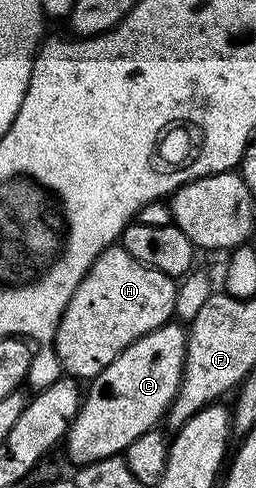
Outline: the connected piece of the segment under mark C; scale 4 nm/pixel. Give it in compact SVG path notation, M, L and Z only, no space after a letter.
M170 322L143 334L143 338L136 340L127 350L111 362L99 375L92 377L93 384L84 393L81 409L77 412L73 425L69 428L69 435L63 441L63 448L69 451L69 456L74 460L74 465L90 464L108 456L120 456L126 448L139 438L139 434L149 432L158 427L162 422L161 415L170 411L173 399L181 385L181 371L185 368L185 341L187 332L177 322Z

